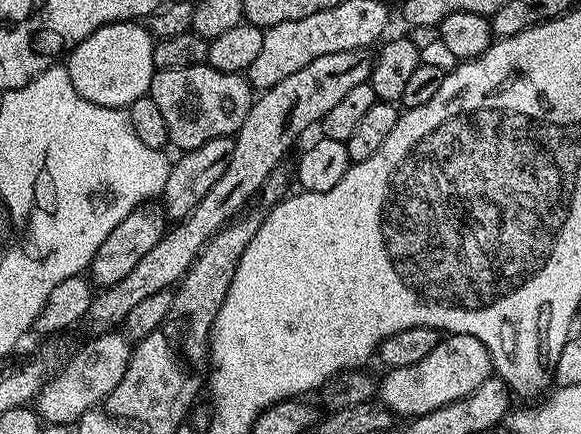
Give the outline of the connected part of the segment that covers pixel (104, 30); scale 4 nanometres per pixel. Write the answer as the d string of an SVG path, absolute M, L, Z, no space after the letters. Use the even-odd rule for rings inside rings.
M138 21L114 22L103 25L96 32L90 33L66 57L65 65L70 80L73 81L74 88L81 94L82 98L89 100L90 103L100 104L102 107L129 108L133 101L144 98L150 93L152 76L156 72L152 54L154 43L155 40L148 33L146 27Z

